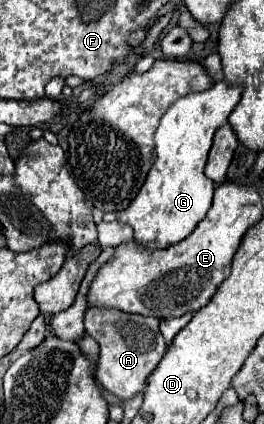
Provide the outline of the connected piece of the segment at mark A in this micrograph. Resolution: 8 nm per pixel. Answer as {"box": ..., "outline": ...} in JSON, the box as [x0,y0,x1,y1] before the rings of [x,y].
{"box":[84,309,166,401],"outline":[[[88,309],[84,317],[84,327],[90,337],[100,345],[100,365],[96,379],[110,395],[120,401],[128,401],[138,393],[144,393],[148,377],[158,367],[166,353],[166,341],[158,329],[158,319],[128,315],[116,309]]]}

